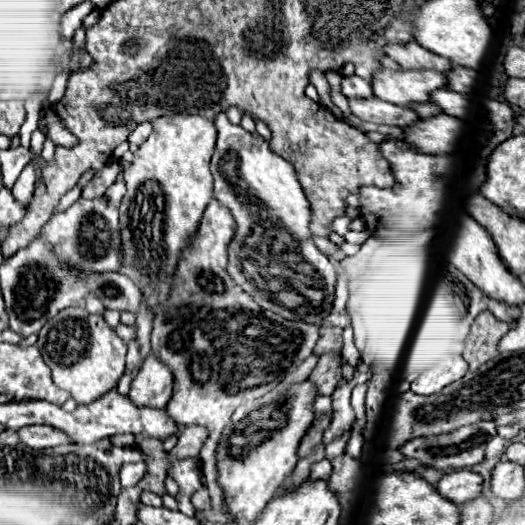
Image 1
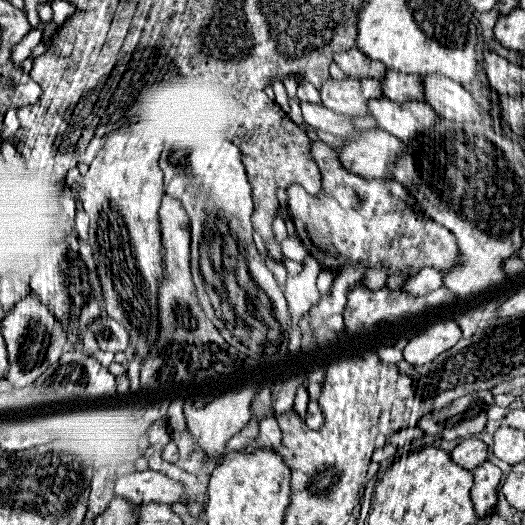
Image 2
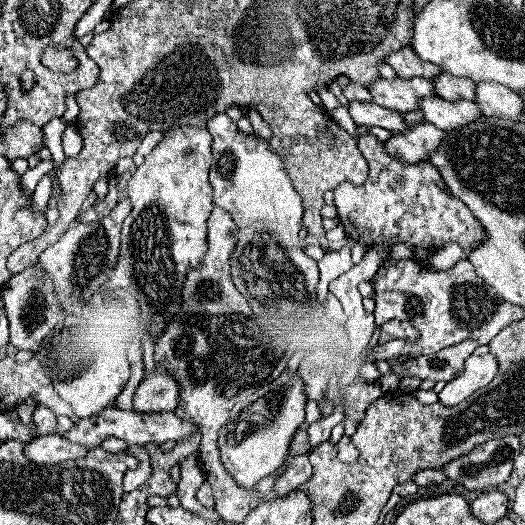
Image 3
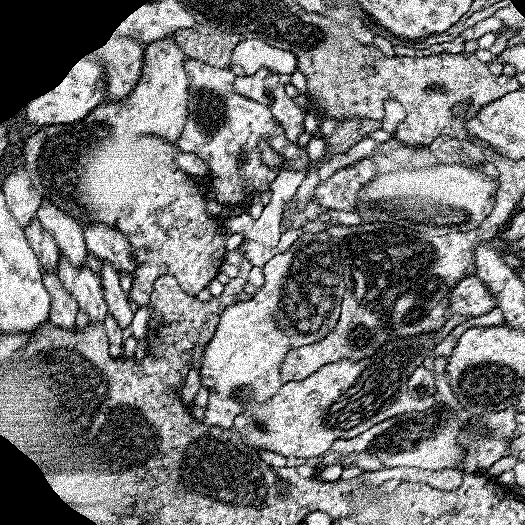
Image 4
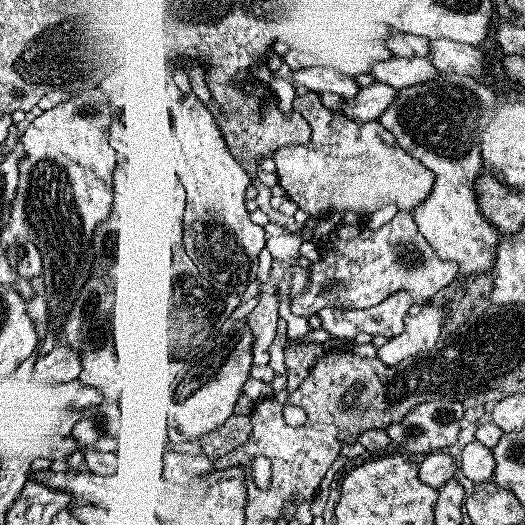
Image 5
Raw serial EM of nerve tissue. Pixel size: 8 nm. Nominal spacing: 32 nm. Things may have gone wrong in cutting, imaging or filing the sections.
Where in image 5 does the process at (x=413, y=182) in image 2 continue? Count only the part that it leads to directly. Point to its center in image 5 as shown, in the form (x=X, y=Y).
(x=442, y=119)

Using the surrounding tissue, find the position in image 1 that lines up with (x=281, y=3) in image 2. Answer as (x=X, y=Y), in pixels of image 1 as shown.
(x=323, y=0)

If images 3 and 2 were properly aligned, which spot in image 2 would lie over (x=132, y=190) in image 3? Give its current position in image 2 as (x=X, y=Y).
(x=82, y=199)

